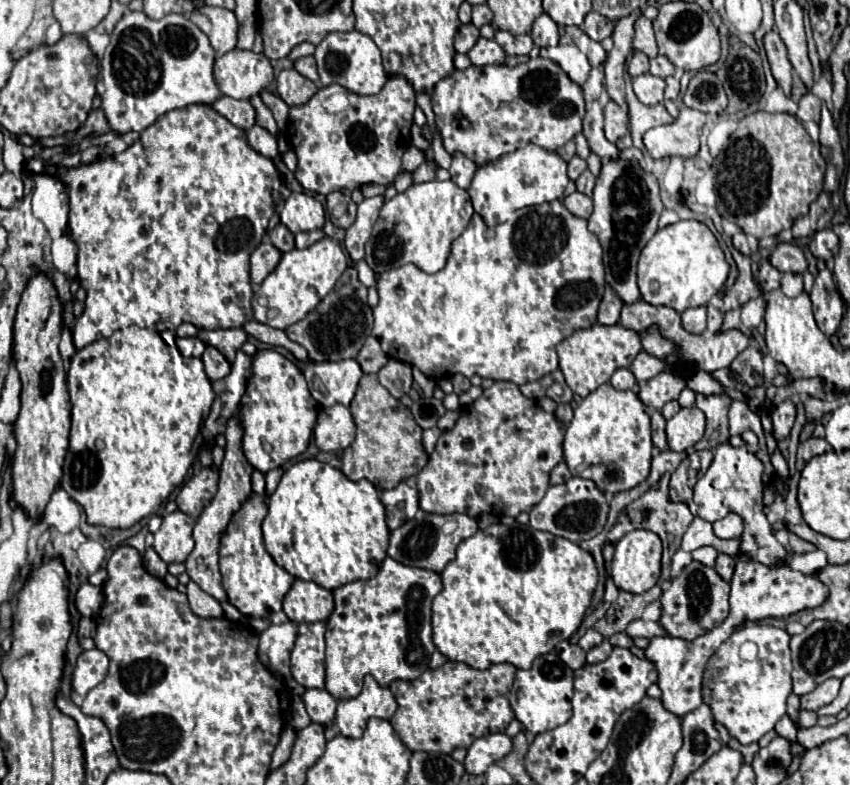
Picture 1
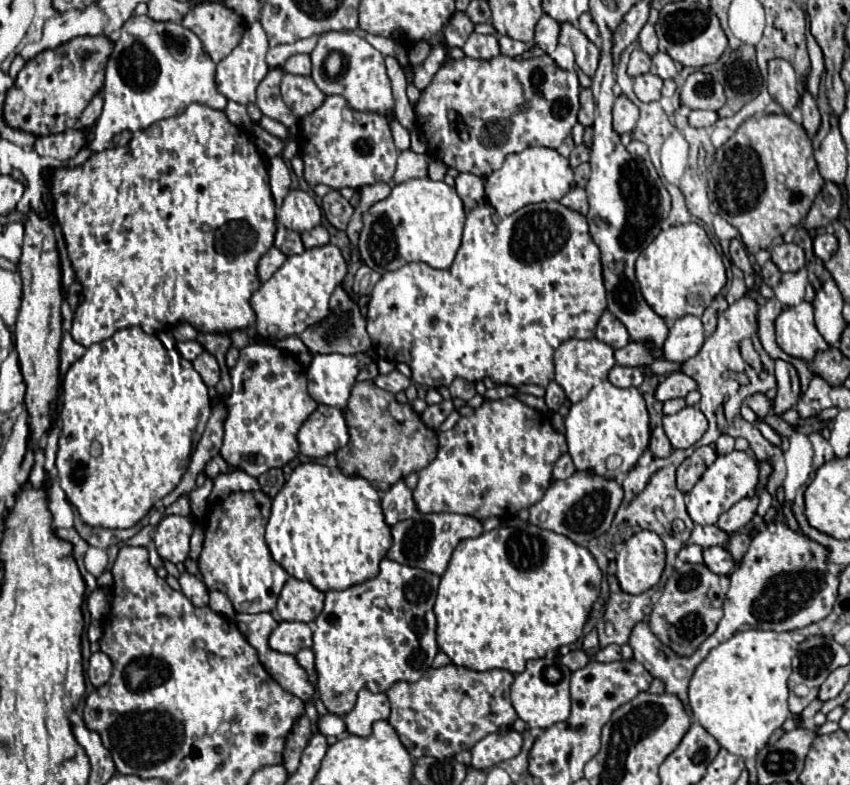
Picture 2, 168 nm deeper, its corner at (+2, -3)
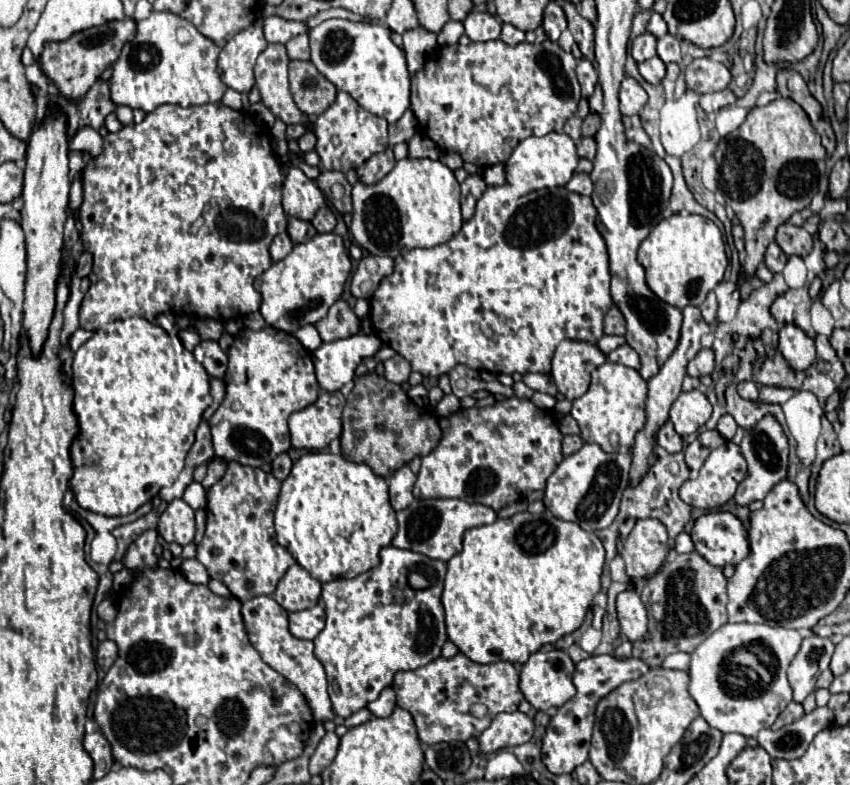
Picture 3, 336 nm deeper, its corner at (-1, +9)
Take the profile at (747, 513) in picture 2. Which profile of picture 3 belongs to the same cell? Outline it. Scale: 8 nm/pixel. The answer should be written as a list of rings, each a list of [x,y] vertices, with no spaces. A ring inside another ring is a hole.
[[[768,414],[764,416],[760,422],[756,422],[750,430],[744,432],[744,440],[740,444],[740,452],[748,462],[748,476],[738,484],[736,490],[736,502],[742,506],[748,506],[754,500],[764,500],[764,496],[780,482],[788,476],[788,438],[782,430],[782,426],[778,424],[778,420]]]

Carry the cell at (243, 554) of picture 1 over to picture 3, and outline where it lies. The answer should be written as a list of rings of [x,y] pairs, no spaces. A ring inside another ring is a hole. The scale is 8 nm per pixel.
[[[228,462],[226,474],[208,490],[208,522],[206,522],[206,534],[202,542],[198,544],[198,560],[206,566],[210,578],[220,580],[232,596],[236,596],[240,602],[250,600],[260,594],[272,594],[276,590],[276,584],[284,576],[284,572],[296,562],[292,554],[276,542],[276,532],[274,532],[274,510],[278,504],[278,494],[280,494],[280,480],[274,478],[274,474],[266,474],[262,468],[252,468],[252,466],[242,466],[236,462]]]

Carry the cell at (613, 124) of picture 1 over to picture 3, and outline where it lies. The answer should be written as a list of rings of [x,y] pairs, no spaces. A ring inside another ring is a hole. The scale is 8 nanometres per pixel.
[[[626,76],[620,84],[620,112],[624,116],[634,116],[644,108],[646,100],[648,100],[646,90],[636,80]]]

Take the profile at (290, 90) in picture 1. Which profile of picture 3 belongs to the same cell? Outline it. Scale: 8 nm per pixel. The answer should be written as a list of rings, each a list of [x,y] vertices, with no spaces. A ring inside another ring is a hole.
[[[290,62],[290,92],[294,96],[296,106],[306,114],[306,116],[318,116],[326,108],[330,108],[336,100],[336,86],[328,82],[312,62]]]

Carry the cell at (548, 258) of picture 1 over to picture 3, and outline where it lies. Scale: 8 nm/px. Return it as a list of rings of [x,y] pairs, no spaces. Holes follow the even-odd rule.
[[[506,184],[504,186],[488,186],[482,198],[476,204],[476,212],[472,220],[468,220],[452,240],[434,246],[434,248],[414,248],[396,258],[394,272],[382,280],[380,288],[374,292],[370,298],[370,320],[374,334],[380,336],[380,340],[402,354],[406,360],[410,360],[412,370],[420,372],[422,376],[442,376],[448,374],[456,364],[466,364],[476,370],[486,370],[492,374],[528,374],[528,372],[540,372],[540,374],[550,374],[550,360],[554,354],[554,348],[564,340],[580,340],[580,342],[590,342],[596,344],[604,332],[602,332],[602,320],[612,308],[612,298],[610,298],[610,270],[608,270],[608,252],[606,252],[606,242],[602,234],[596,228],[596,208],[588,196],[580,196],[576,192],[568,192],[566,188],[542,188],[534,190],[526,196],[512,198],[508,200],[506,194]]]

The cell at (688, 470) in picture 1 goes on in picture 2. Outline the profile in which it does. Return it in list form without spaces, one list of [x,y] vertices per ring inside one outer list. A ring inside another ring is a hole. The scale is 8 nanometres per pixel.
[[[701,446],[697,448],[689,458],[685,458],[681,462],[681,466],[677,468],[677,488],[687,494],[691,492],[691,488],[699,482],[699,478],[703,476],[705,468],[709,464],[713,464],[717,458],[715,450],[711,446]]]

